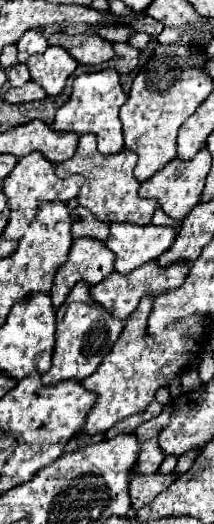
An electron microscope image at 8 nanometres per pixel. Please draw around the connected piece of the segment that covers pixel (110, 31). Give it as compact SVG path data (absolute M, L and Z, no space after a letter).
M108 26L100 32L100 36L110 40L110 42L126 42L130 34L132 34L132 30L124 28L124 26Z

